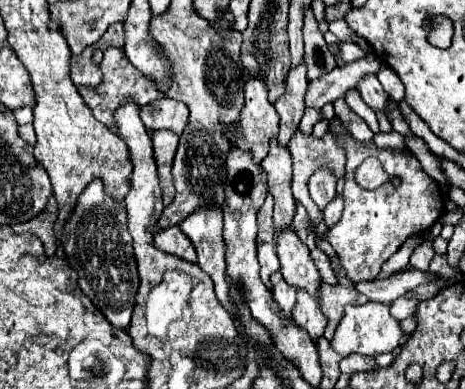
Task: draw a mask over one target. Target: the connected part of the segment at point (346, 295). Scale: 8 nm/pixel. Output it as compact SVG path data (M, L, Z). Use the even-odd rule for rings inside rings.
M320 283L320 297L318 297L318 303L320 303L320 309L322 313L326 315L328 323L326 323L326 329L324 329L324 337L330 339L334 335L334 329L338 325L338 317L344 309L344 305L360 305L360 303L368 303L370 299L362 293L358 293L354 287L344 287L344 285L328 285L328 283Z

